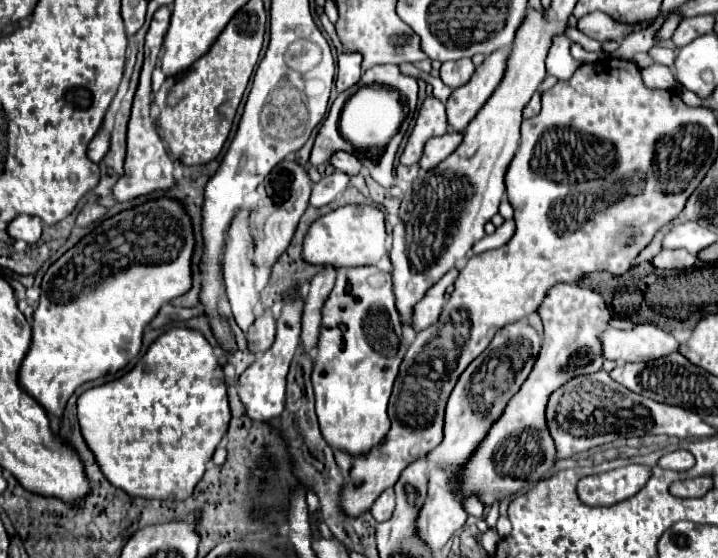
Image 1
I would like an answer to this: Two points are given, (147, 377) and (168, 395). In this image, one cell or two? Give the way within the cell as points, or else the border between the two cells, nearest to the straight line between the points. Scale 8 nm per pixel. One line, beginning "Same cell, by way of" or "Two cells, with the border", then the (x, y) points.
Same cell, by way of (156, 389)

